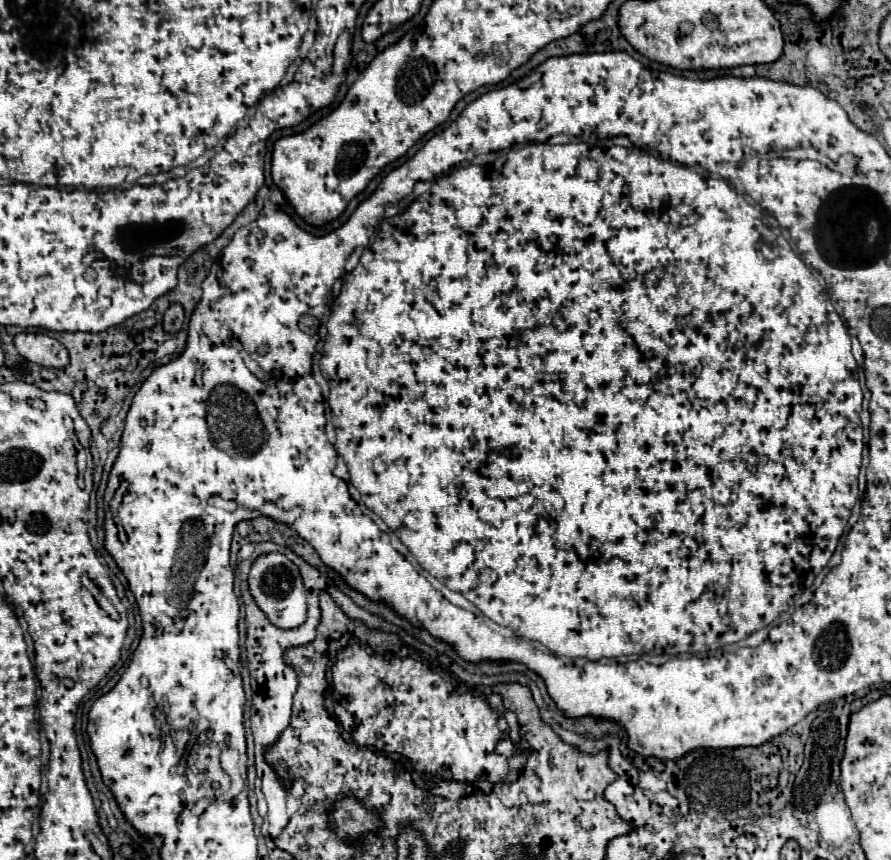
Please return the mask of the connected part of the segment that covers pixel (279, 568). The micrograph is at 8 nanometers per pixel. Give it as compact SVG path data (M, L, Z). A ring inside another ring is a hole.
M265 554L255 560L249 572L249 592L255 604L267 614L273 626L281 630L293 630L305 624L307 606L305 606L305 586L299 574L299 568L283 554Z

